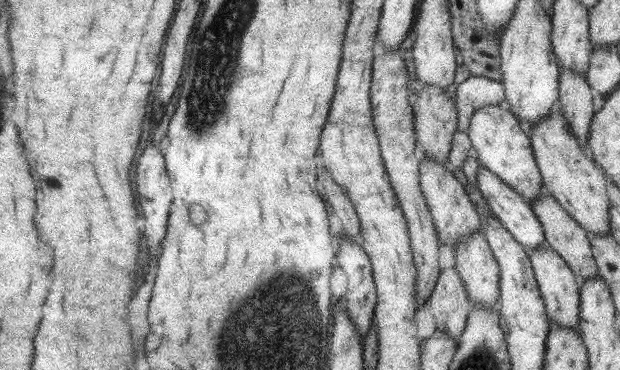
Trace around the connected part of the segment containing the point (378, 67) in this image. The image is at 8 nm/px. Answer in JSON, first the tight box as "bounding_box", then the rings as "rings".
{"bounding_box":[370,51,442,310],"rings":[[[384,51],[383,55],[375,56],[372,63],[372,84],[370,89],[370,102],[372,105],[372,114],[374,127],[380,142],[381,156],[390,179],[390,183],[394,189],[395,196],[399,201],[399,206],[403,211],[409,229],[409,237],[411,237],[411,249],[413,249],[413,257],[416,265],[416,281],[417,281],[417,310],[428,303],[433,289],[442,273],[439,266],[439,241],[438,233],[435,229],[435,221],[433,215],[427,208],[426,200],[422,195],[420,187],[420,163],[415,157],[416,148],[416,118],[413,115],[413,108],[409,104],[409,75],[405,61],[398,54],[398,51]]]}

